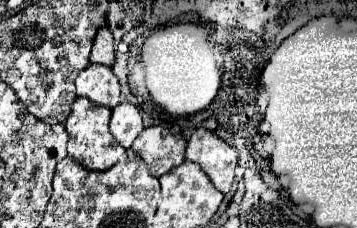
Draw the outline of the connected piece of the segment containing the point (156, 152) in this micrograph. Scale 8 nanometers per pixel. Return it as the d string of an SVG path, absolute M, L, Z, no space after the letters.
M152 126L140 132L132 150L144 160L152 176L162 176L184 162L186 140L164 126Z

